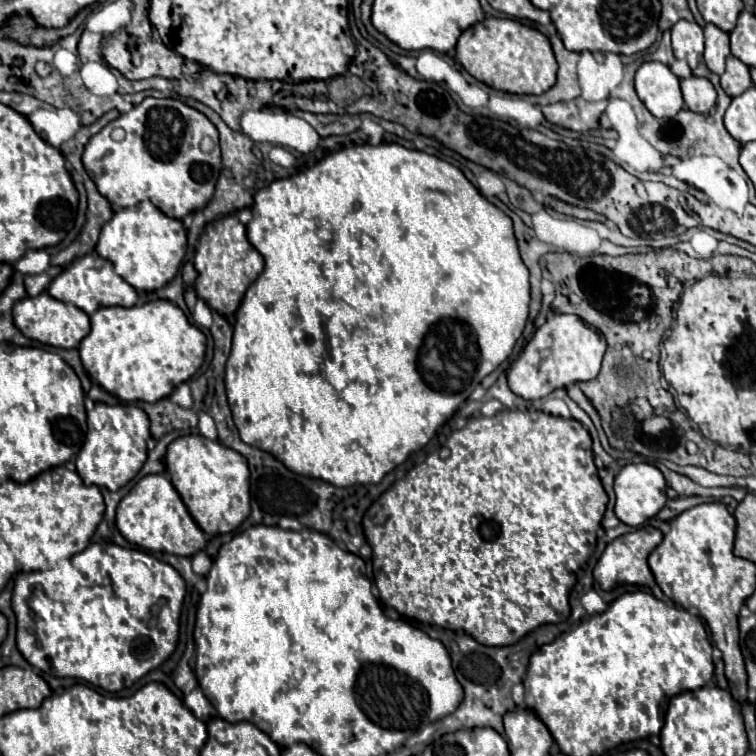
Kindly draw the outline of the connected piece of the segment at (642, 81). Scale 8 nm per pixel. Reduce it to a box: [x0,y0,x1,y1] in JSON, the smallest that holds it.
[634,61,684,119]

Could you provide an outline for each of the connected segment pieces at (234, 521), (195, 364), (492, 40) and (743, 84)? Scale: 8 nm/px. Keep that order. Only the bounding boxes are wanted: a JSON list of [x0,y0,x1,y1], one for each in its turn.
[[166,435,250,533],[78,299,206,401],[456,17,556,95],[720,55,752,97]]

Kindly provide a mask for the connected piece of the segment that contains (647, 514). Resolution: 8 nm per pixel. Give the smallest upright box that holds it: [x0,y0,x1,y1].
[614,463,666,527]

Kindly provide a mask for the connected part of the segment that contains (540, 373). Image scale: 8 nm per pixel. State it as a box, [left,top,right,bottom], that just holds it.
[508,313,606,399]

